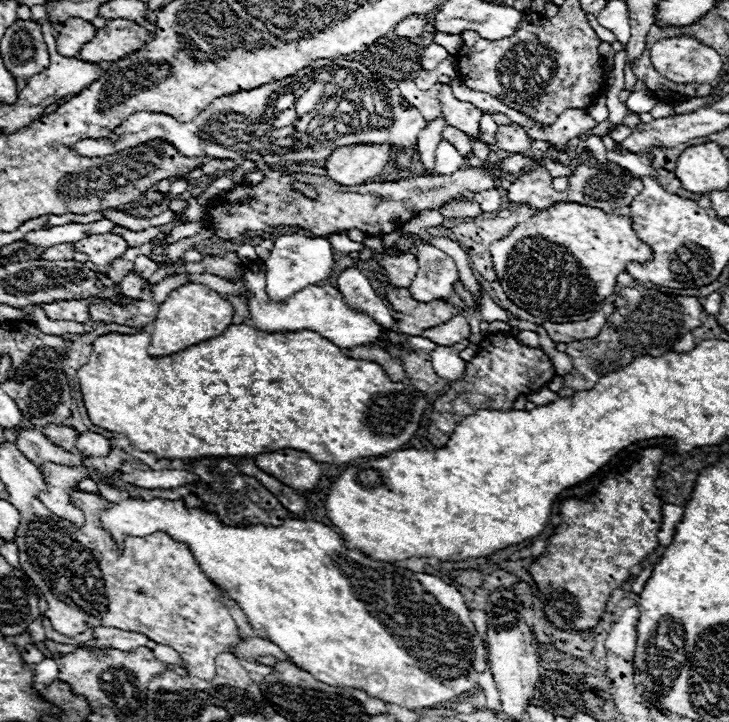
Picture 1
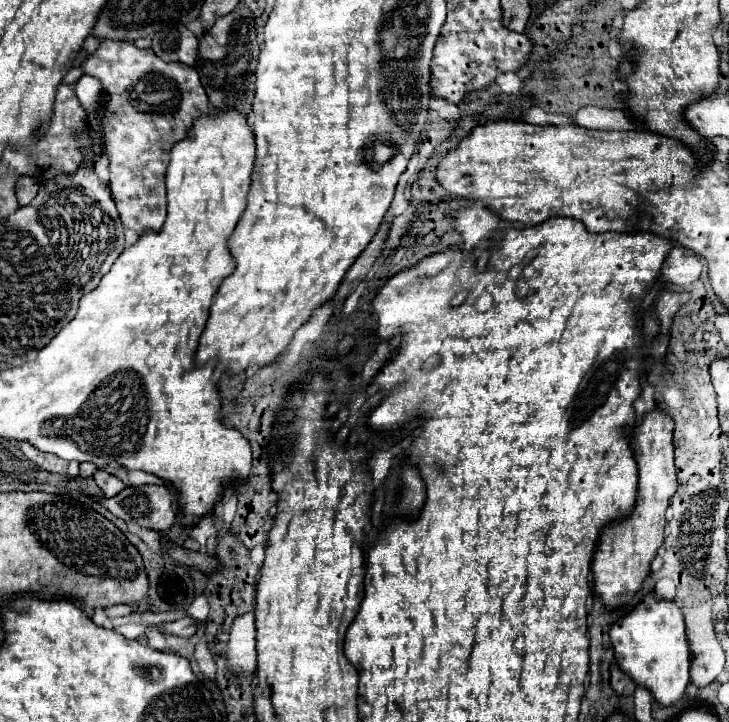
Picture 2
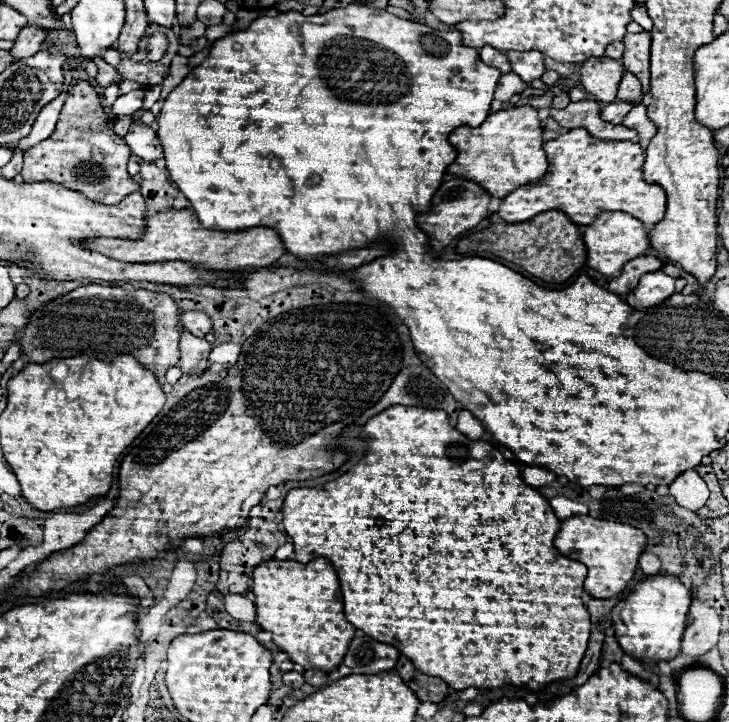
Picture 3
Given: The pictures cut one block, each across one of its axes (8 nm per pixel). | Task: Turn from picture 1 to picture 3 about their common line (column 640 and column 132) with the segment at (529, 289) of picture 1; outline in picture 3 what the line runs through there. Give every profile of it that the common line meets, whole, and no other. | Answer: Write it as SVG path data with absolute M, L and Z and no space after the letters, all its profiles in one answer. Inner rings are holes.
M188 208L168 210L148 216L148 228L140 240L118 240L118 238L96 238L84 242L86 248L102 252L114 260L122 262L170 262L184 260L192 264L202 264L210 270L244 270L244 268L264 268L274 264L286 254L286 246L274 228L256 226L240 232L232 230L212 230L204 228L196 214Z

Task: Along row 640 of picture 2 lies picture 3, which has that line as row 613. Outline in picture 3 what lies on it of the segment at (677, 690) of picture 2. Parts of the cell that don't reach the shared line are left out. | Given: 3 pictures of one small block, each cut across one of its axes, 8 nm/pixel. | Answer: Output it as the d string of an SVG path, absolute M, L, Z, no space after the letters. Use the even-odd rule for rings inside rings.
M656 574L644 578L628 594L626 600L612 608L612 622L616 638L624 650L634 658L648 660L670 660L680 652L682 632L686 626L686 612L690 608L690 590L670 574Z

